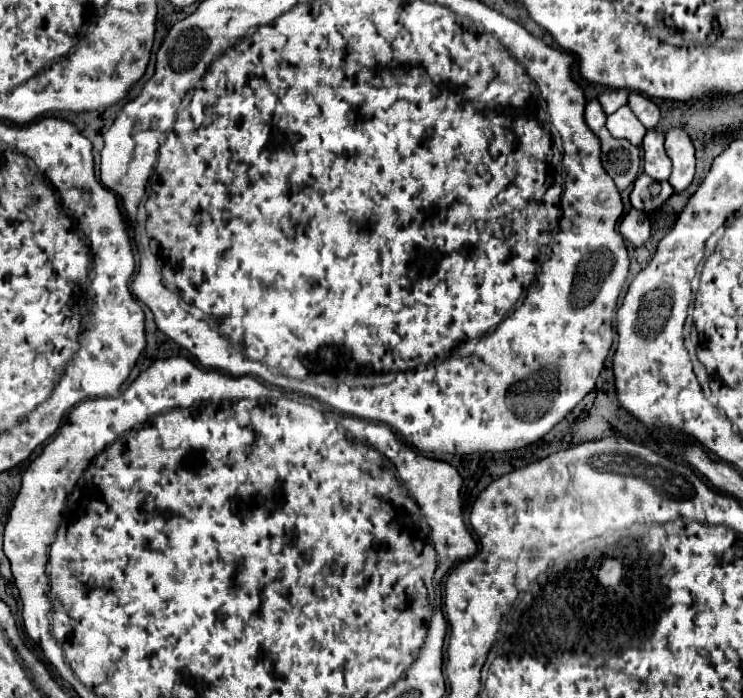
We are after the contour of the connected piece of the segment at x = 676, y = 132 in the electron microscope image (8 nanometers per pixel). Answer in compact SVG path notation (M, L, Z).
M669 129L665 135L665 153L673 163L673 171L671 171L671 177L667 181L679 193L679 191L689 187L689 183L693 181L693 175L695 175L695 149L693 149L689 135L683 129Z

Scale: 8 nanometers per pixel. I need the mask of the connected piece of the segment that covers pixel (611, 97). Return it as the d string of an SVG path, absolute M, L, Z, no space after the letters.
M619 89L619 91L605 91L605 93L601 93L597 99L599 99L603 111L605 111L607 115L611 115L611 113L615 113L619 107L625 105L627 95L629 95L627 91Z

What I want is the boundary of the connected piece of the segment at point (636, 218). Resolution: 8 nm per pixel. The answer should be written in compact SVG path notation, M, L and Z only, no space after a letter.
M631 209L631 211L623 217L623 221L621 221L621 225L619 225L619 231L621 231L621 235L623 235L631 245L641 247L641 245L649 239L649 235L651 235L651 221L649 221L649 217L647 217L643 211Z

